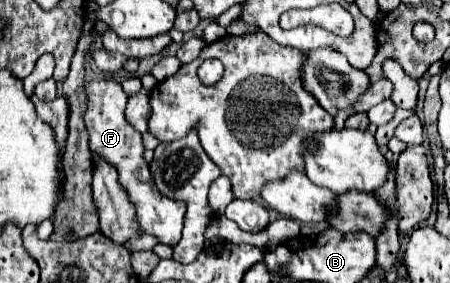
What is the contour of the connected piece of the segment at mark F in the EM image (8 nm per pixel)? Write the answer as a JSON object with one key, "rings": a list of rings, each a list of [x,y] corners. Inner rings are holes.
{"rings":[[[113,79],[91,81],[85,85],[85,93],[87,93],[87,109],[83,113],[83,121],[85,121],[85,129],[89,133],[91,157],[105,159],[109,165],[113,165],[117,169],[119,183],[127,191],[129,201],[135,205],[135,221],[139,225],[139,231],[147,233],[147,235],[155,235],[159,243],[175,247],[181,239],[185,203],[167,199],[155,187],[153,177],[149,173],[149,165],[143,159],[145,149],[141,143],[141,133],[131,129],[131,123],[125,119],[127,95],[121,89],[121,83],[117,83]]]}

